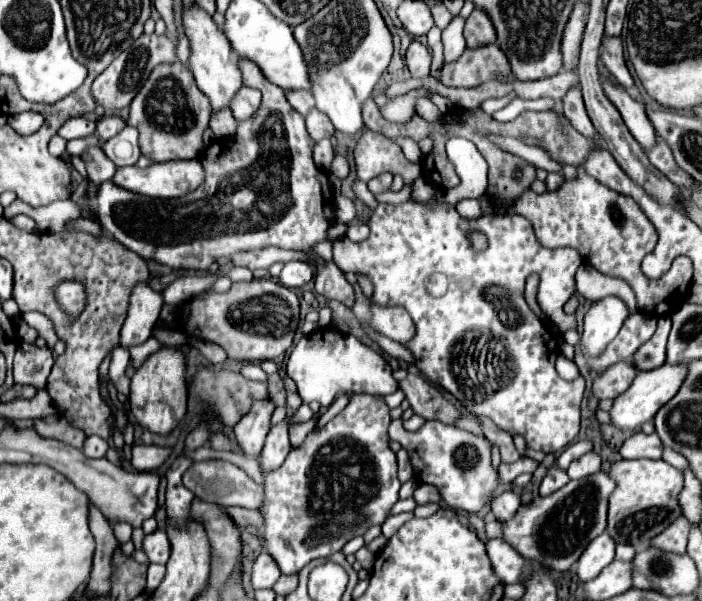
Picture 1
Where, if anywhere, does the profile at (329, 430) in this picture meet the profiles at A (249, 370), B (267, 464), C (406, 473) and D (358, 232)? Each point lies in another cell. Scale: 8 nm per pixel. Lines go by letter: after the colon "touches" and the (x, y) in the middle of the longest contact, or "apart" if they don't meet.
A: apart
B: touches (280, 465)
C: touches (396, 469)
D: apart

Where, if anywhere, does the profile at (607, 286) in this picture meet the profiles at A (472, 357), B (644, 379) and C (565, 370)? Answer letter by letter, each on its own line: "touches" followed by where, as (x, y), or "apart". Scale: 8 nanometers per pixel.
A: touches (575, 278)
B: apart
C: apart

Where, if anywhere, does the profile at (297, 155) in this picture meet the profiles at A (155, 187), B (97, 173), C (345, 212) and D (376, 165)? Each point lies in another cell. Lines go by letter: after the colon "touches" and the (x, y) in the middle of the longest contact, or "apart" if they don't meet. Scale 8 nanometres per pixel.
A: touches (131, 191)
B: touches (104, 181)
C: touches (334, 209)
D: apart

